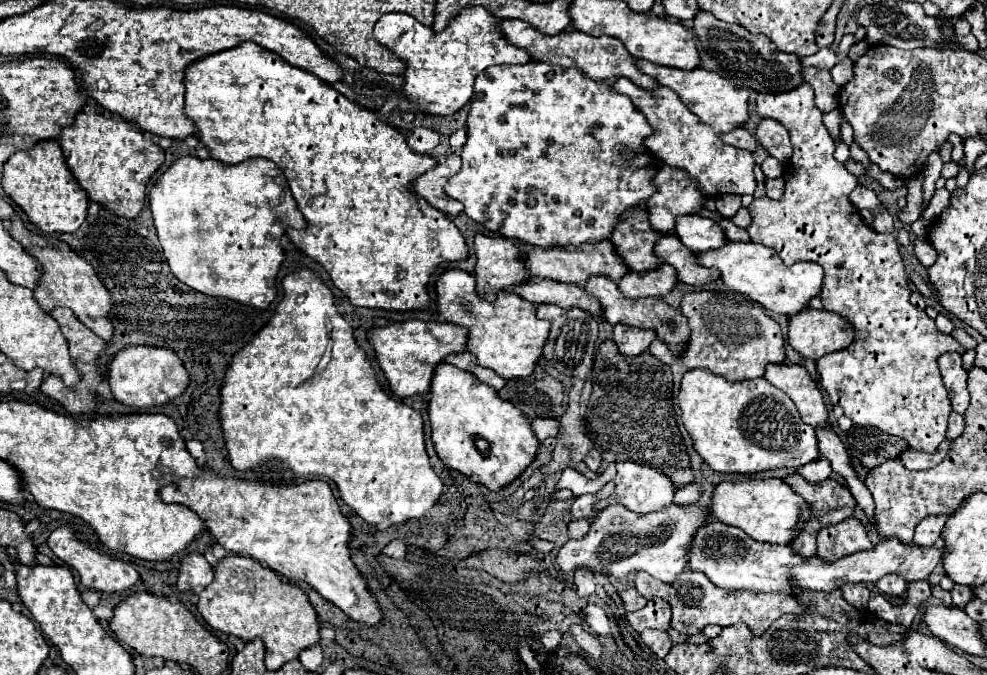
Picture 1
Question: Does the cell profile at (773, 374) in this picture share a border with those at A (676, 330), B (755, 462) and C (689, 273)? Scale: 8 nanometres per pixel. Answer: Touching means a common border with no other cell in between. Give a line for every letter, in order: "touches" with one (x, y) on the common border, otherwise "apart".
A: apart
B: touches (792, 401)
C: apart

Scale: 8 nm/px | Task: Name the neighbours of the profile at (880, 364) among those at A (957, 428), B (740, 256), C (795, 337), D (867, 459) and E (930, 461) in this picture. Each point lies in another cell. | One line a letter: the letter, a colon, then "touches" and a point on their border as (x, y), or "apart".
A: touches (947, 426)
B: touches (795, 262)
C: touches (848, 322)
D: touches (884, 432)
E: touches (927, 452)

